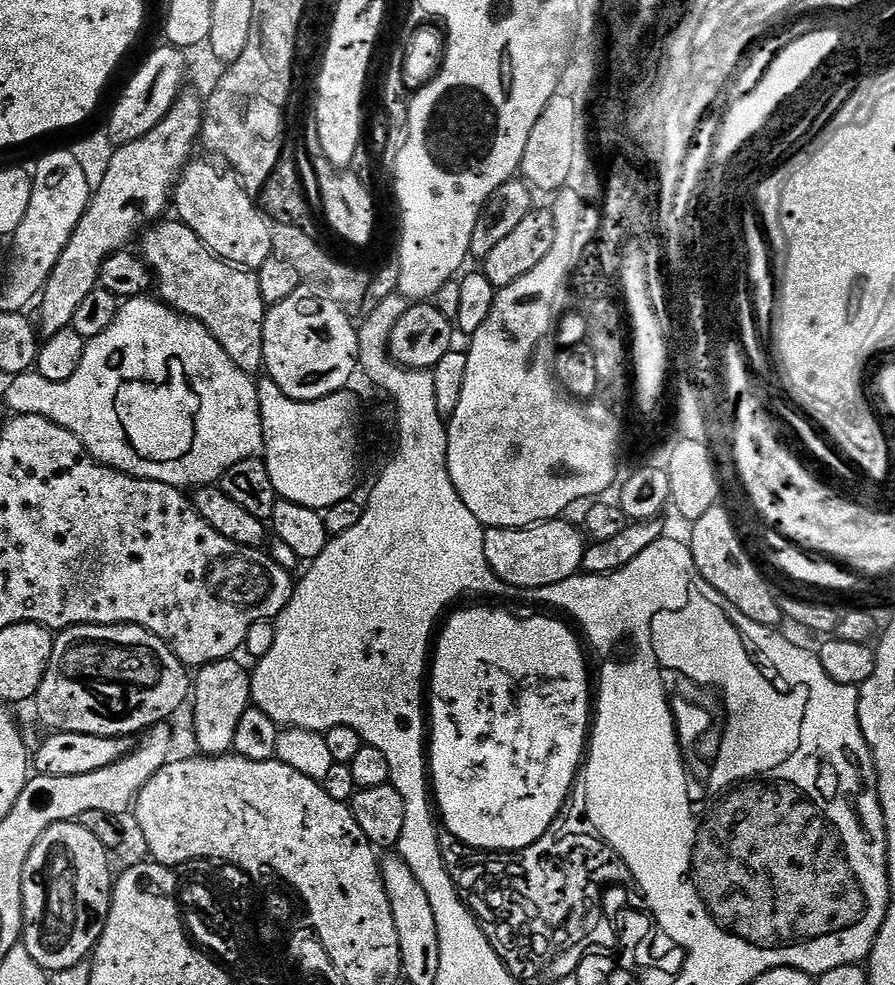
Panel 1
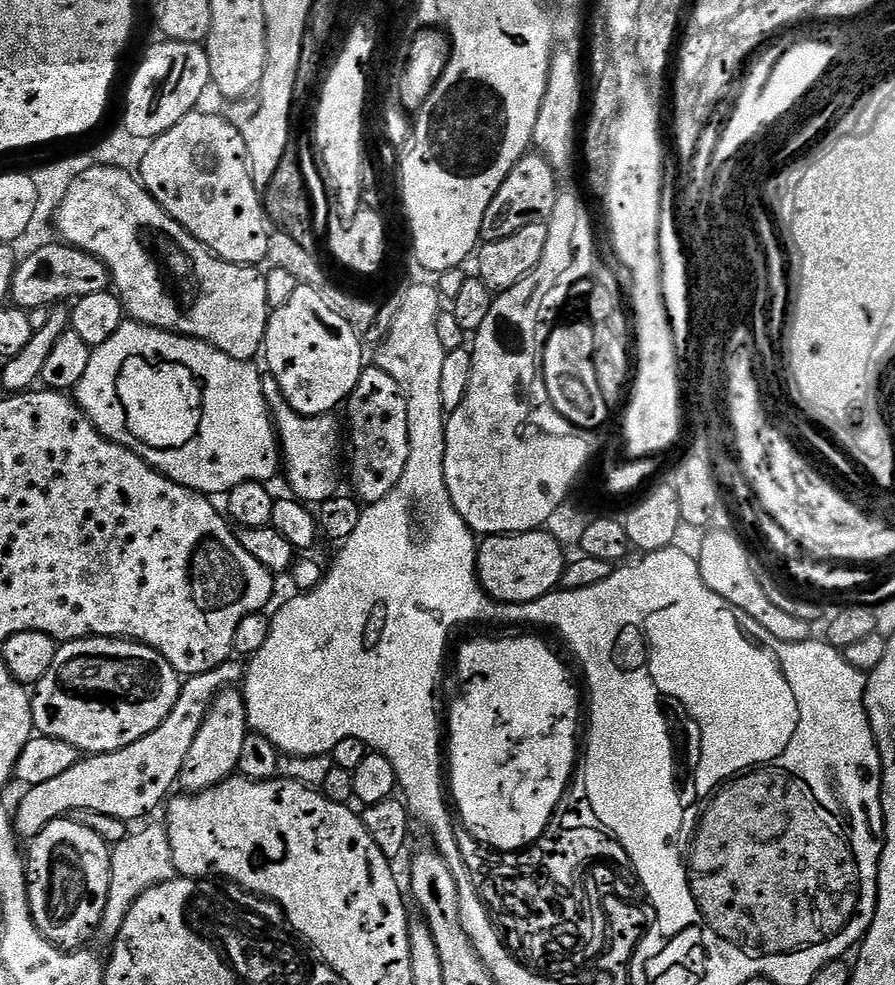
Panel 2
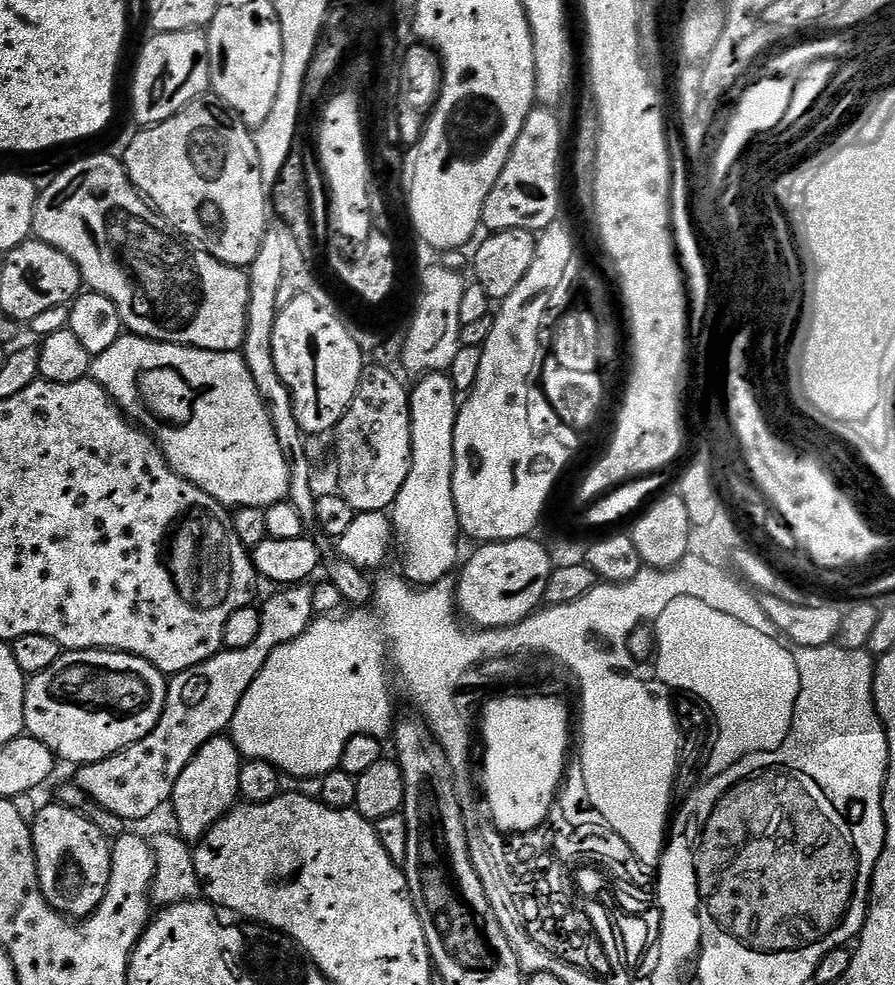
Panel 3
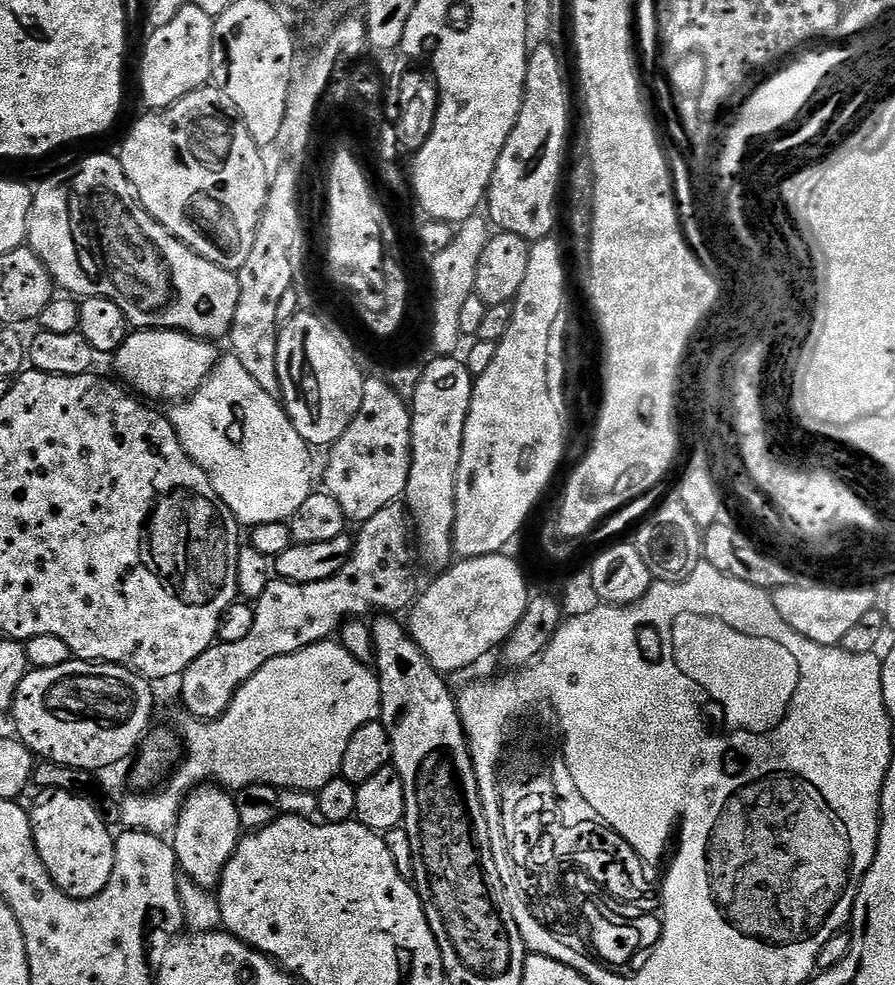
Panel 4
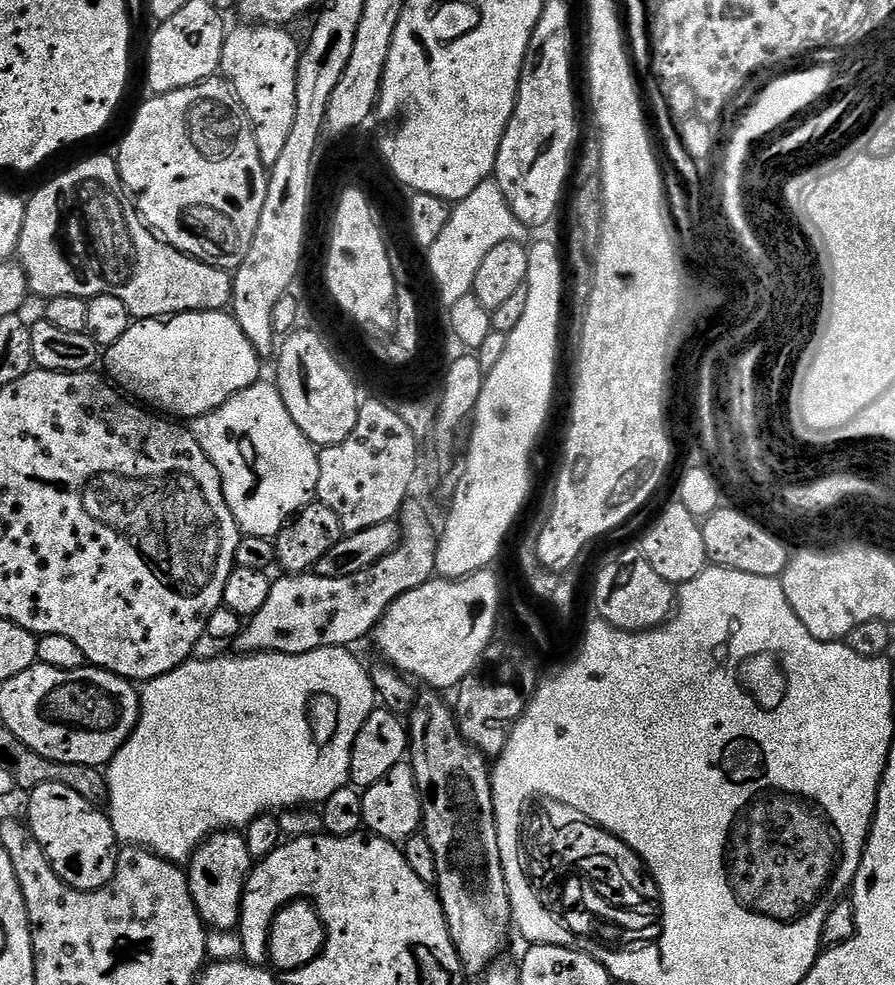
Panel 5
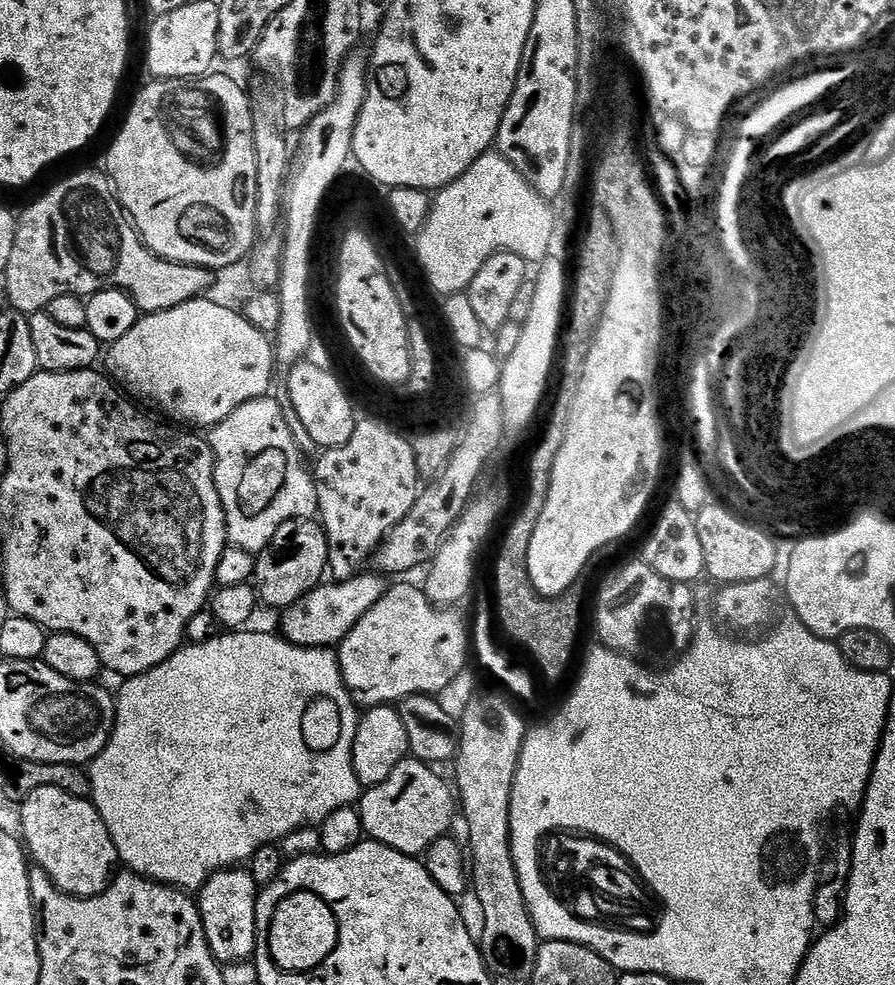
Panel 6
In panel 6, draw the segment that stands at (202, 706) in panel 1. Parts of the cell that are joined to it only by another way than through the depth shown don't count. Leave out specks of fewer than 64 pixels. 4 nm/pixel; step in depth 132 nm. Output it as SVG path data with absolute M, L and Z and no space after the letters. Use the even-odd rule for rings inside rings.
M244 866L220 869L200 889L198 903L206 942L221 965L242 964L255 957L257 895L258 885Z

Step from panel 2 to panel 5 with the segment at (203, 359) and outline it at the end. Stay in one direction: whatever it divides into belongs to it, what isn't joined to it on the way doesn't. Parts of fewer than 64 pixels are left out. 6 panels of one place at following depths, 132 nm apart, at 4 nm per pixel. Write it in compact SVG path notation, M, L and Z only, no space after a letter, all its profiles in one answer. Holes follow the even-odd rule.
M264 383L251 384L210 414L191 421L190 431L198 446L202 446L206 458L214 462L214 470L218 470L222 482L226 506L230 506L230 514L234 514L241 533L275 538L297 512L316 500L320 454L317 445L306 438L306 434L298 430L294 418L290 418L290 410L286 410L286 402L282 402L275 383Z

